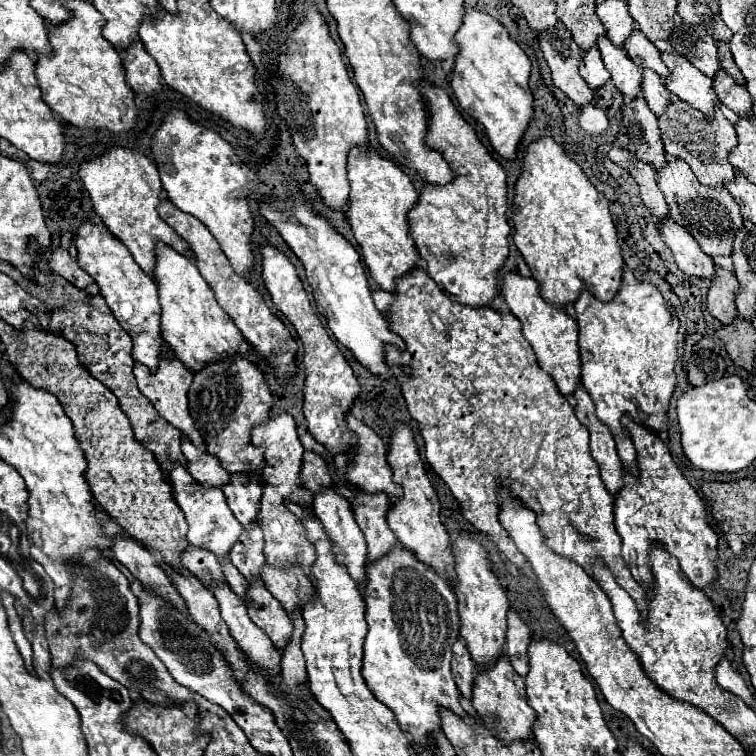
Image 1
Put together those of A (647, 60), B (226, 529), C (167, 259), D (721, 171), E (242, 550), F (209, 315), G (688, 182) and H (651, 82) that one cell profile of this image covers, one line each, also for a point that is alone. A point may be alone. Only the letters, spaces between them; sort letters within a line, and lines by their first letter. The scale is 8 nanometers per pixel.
A
B
C F
D
E
G
H

